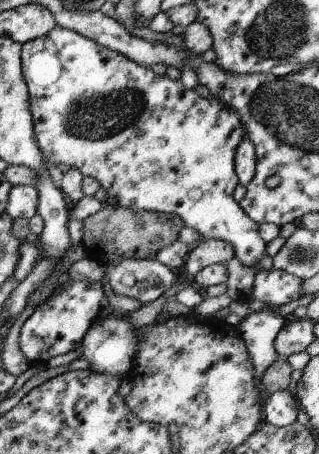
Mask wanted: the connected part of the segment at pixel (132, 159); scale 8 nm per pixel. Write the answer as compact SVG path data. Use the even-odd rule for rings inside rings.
M55 25L51 32L47 32L41 38L29 40L21 45L20 50L21 68L23 82L27 86L27 100L29 101L29 112L32 120L33 136L39 152L43 154L46 162L65 164L71 168L76 168L81 172L81 176L91 177L99 182L100 187L105 190L106 196L115 200L116 206L123 206L129 210L147 212L163 212L179 216L185 227L191 227L201 240L213 239L227 242L234 248L234 257L246 267L254 265L265 257L265 244L258 233L258 224L253 222L243 209L235 202L231 195L237 186L238 178L233 168L233 158L235 158L235 148L243 138L244 128L239 117L216 97L203 98L194 90L187 90L180 80L170 80L166 75L157 76L153 74L150 67L138 65L129 60L126 56L113 52L94 40L85 38L77 32L67 30Z

